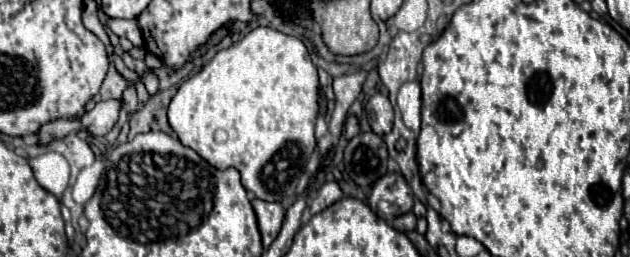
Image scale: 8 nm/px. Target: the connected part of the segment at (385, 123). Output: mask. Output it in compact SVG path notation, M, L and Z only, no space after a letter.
M375 94L367 102L367 114L369 114L369 124L371 124L375 134L383 136L383 134L391 132L393 108L391 108L391 102L387 100L385 94Z

